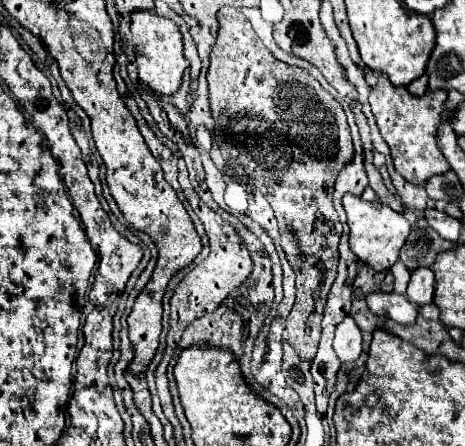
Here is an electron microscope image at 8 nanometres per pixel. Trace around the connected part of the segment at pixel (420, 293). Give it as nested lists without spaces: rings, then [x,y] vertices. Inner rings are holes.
[[[419,267],[411,273],[411,281],[407,287],[407,297],[417,307],[423,307],[427,303],[433,303],[435,293],[435,275],[431,267]]]

